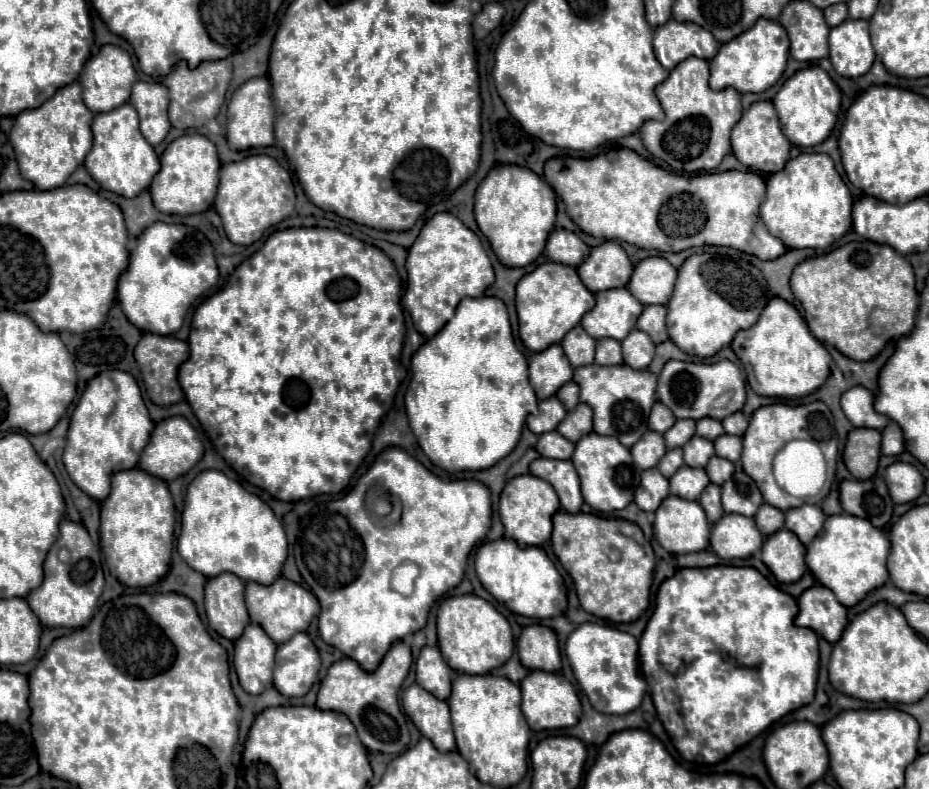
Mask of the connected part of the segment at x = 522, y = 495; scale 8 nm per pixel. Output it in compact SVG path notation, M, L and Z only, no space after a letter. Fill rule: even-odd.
M531 474L515 476L507 482L507 486L501 492L499 502L499 516L505 526L505 536L513 538L519 546L543 546L551 538L551 518L559 510L559 498L549 486L549 482L541 478L533 478Z

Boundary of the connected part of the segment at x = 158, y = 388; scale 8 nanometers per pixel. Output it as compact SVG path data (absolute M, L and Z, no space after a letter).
M143 334L139 344L135 346L135 360L141 370L141 378L147 388L147 396L157 406L169 406L183 400L183 390L177 382L179 366L189 358L189 346L183 340L173 336L157 336L157 334Z

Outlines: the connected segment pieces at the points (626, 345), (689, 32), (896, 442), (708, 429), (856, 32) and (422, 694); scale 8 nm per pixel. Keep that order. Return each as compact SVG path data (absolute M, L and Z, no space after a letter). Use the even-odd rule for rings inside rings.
M631 330L625 340L621 340L623 360L633 370L645 370L655 354L655 344L651 338L641 330Z
M669 20L665 26L655 28L653 46L657 60L667 70L675 68L689 56L711 60L719 50L719 42L705 28L677 20Z
M889 422L889 426L883 430L881 452L885 456L897 456L903 452L903 432L895 422Z
M703 418L701 422L697 422L697 436L707 438L707 440L715 440L721 434L723 434L721 422L713 422L711 418Z
M847 18L829 34L831 64L845 78L859 78L869 72L875 52L869 40L869 22Z
M413 684L401 694L405 714L413 720L417 730L437 746L441 752L455 750L455 738L449 718L447 702L435 698L421 686Z

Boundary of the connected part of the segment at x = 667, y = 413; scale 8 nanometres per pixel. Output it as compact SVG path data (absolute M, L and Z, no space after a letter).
M655 402L651 416L649 416L649 430L665 434L665 430L669 430L673 426L673 422L675 422L673 412L667 406L661 406L661 402Z

